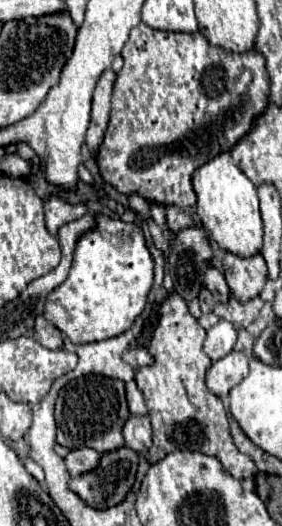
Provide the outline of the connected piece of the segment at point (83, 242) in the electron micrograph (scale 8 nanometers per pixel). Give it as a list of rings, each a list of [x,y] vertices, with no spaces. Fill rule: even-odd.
[[[96,213],[96,225],[78,237],[66,281],[56,287],[44,305],[44,317],[72,343],[92,343],[122,335],[142,313],[154,283],[154,259],[146,247],[142,229]]]

